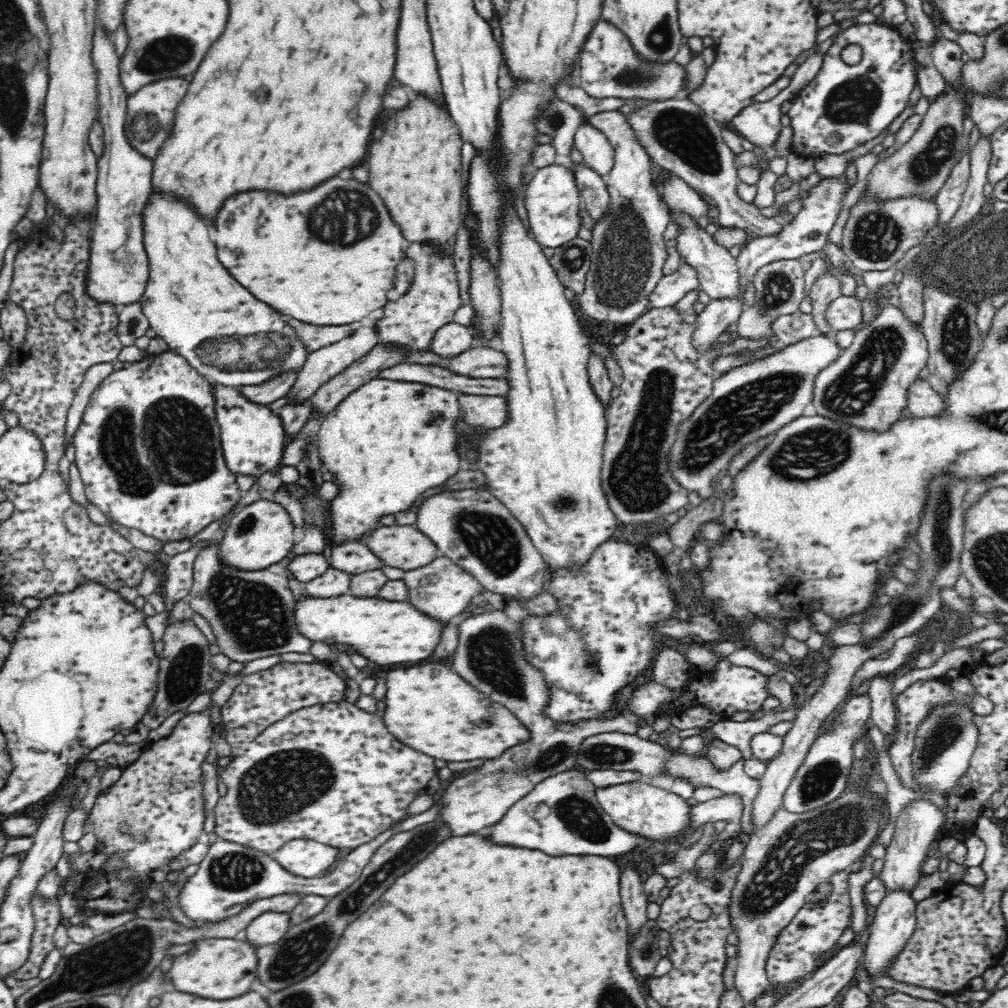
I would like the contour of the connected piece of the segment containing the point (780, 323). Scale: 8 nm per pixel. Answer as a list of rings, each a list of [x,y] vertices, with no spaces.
[[[799,310],[777,318],[772,323],[771,332],[778,336],[780,345],[789,345],[819,334],[812,313],[804,314]]]

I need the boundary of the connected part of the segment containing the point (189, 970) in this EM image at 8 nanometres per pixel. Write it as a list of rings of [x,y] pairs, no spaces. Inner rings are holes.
[[[204,940],[197,942],[185,954],[179,955],[172,962],[169,976],[174,982],[176,991],[212,998],[212,1000],[228,1000],[242,996],[250,990],[251,984],[257,979],[258,958],[257,948],[248,942],[238,940]]]

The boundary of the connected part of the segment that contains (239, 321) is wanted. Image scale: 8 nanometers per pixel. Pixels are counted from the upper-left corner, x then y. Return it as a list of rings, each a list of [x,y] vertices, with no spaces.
[[[152,190],[142,212],[142,228],[149,259],[149,279],[142,298],[142,309],[151,329],[168,343],[169,350],[184,356],[211,384],[234,387],[262,384],[286,370],[301,369],[308,352],[304,352],[304,345],[294,335],[291,324],[286,324],[282,314],[274,312],[268,304],[256,300],[218,262],[214,242],[208,236],[208,226],[190,204],[167,192]]]

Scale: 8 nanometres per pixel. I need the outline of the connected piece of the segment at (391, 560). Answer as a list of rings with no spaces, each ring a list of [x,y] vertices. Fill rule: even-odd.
[[[414,525],[381,526],[365,538],[364,545],[380,562],[404,571],[426,566],[440,555],[432,540]]]

